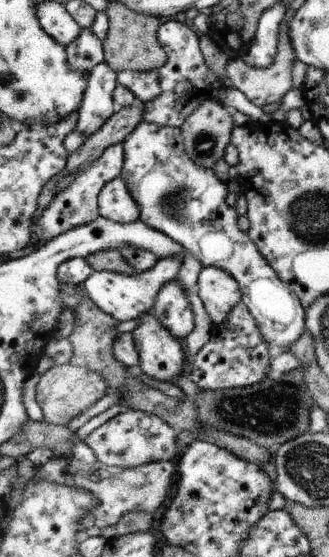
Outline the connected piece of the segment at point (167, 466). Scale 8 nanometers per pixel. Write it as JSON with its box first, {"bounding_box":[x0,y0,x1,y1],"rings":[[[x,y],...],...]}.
{"bounding_box":[32,456,176,533],"rings":[[[54,456],[43,466],[39,466],[32,477],[83,488],[83,492],[91,492],[97,498],[99,504],[81,518],[79,528],[84,533],[86,529],[94,526],[100,530],[115,526],[127,512],[147,512],[153,515],[159,504],[163,504],[163,500],[167,498],[167,490],[173,486],[176,463],[174,460],[163,460],[138,467],[121,468],[107,466],[97,460],[86,463],[73,456]]]}

